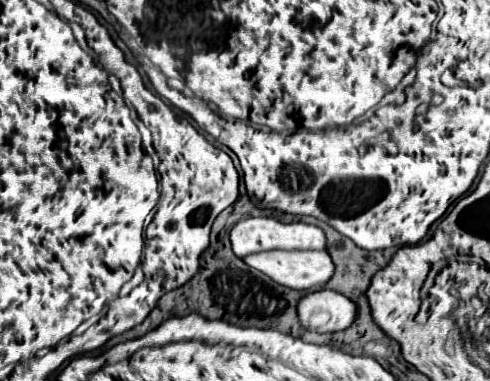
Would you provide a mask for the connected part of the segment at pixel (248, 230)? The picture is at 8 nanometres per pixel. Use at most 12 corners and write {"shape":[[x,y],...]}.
{"shape":[[240,220],[230,230],[238,258],[264,250],[324,250],[304,222]]}

